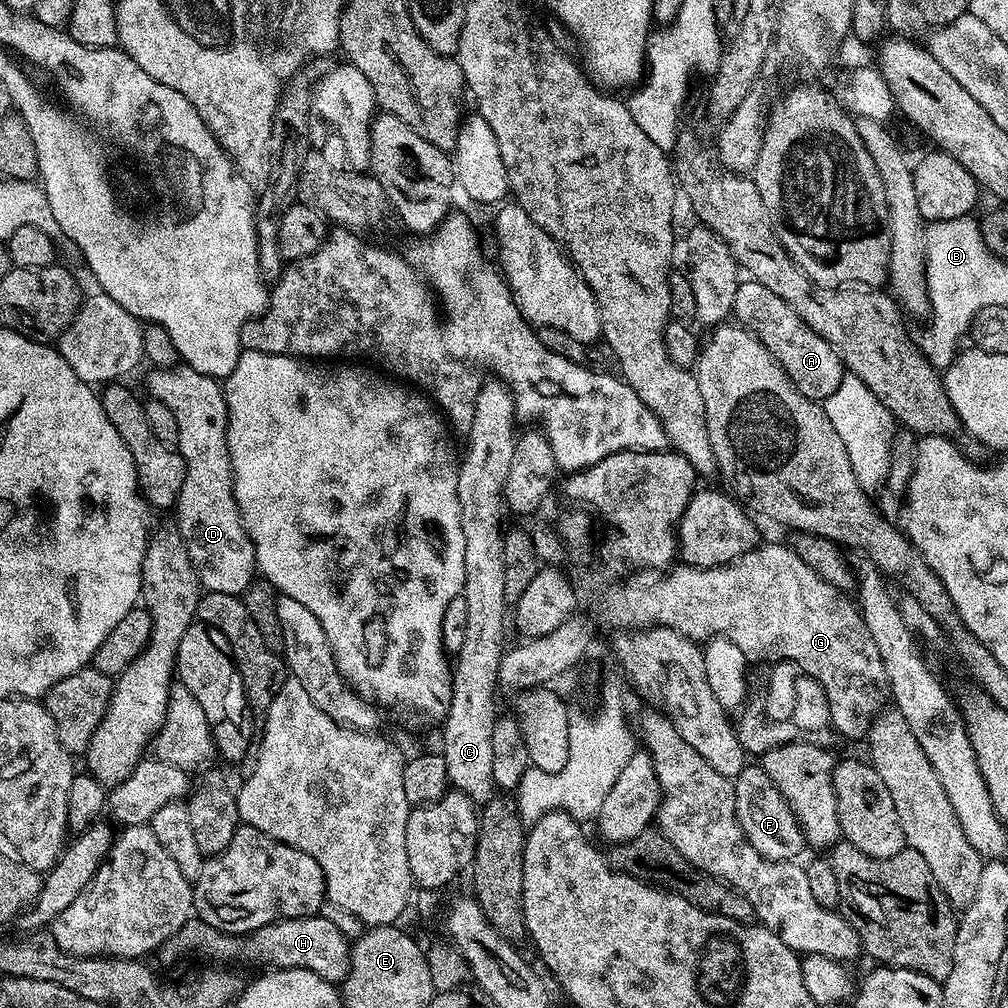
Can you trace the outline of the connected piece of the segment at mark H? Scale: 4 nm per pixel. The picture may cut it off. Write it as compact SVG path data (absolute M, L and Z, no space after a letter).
M324 914L275 920L272 924L243 934L223 932L210 926L205 920L193 918L187 920L175 936L163 945L162 952L168 956L180 956L183 952L201 952L212 959L209 961L219 962L224 966L268 964L264 966L271 966L273 969L301 968L310 970L310 974L318 974L318 978L326 978L326 982L340 986L348 977L352 944L344 937L343 930L334 921L327 920Z

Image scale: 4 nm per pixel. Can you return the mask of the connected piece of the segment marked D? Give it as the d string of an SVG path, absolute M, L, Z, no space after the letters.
M187 366L152 368L149 373L151 399L170 406L174 418L178 418L176 448L186 462L186 478L174 509L175 527L180 529L186 542L201 589L240 596L253 583L258 569L256 551L244 528L244 518L236 505L232 485L232 463L228 457L228 407L221 381L215 376L198 374L198 370Z

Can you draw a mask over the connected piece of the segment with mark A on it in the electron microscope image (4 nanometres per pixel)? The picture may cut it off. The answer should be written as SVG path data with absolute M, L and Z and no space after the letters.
M745 279L734 294L732 316L735 323L753 332L762 346L770 350L782 370L786 370L793 386L806 394L806 398L822 402L830 398L834 390L838 390L838 382L842 382L846 369L834 346L830 346L830 342L826 342L826 338L822 338L814 330L810 330L810 326L802 322L800 315L782 298L778 298L778 294L774 294L774 290L766 290L766 286L762 286L762 282L757 280Z

